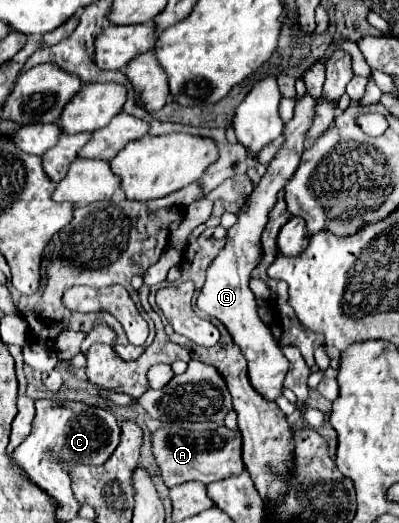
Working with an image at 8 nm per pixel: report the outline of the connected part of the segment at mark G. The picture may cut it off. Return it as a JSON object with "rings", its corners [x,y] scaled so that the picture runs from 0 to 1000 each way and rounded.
{"rings":[[[762,182],[737,212],[737,224],[727,235],[717,235],[712,247],[712,277],[692,293],[692,300],[677,308],[672,327],[657,335],[652,350],[632,365],[632,373],[617,380],[617,396],[591,407],[596,423],[571,438],[566,468],[561,476],[536,491],[516,518],[516,541],[496,564],[491,583],[521,598],[526,606],[541,606],[551,618],[566,621],[571,637],[581,641],[586,656],[607,667],[607,679],[622,690],[622,725],[627,736],[672,767],[692,767],[707,755],[707,728],[722,709],[722,686],[707,679],[702,660],[687,652],[672,621],[662,621],[642,598],[642,568],[622,549],[627,522],[652,499],[657,468],[652,468],[652,449],[662,442],[662,430],[672,426],[672,407],[682,392],[692,388],[692,373],[712,354],[727,346],[737,327],[747,323],[752,296],[762,289],[762,270],[767,270],[767,250],[782,239],[782,216],[787,216],[787,197],[792,189],[777,182]]]}

